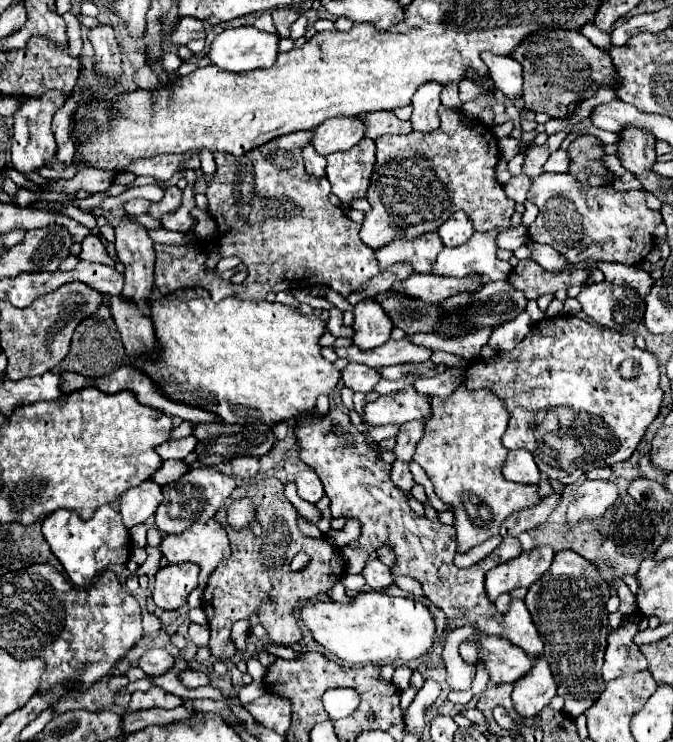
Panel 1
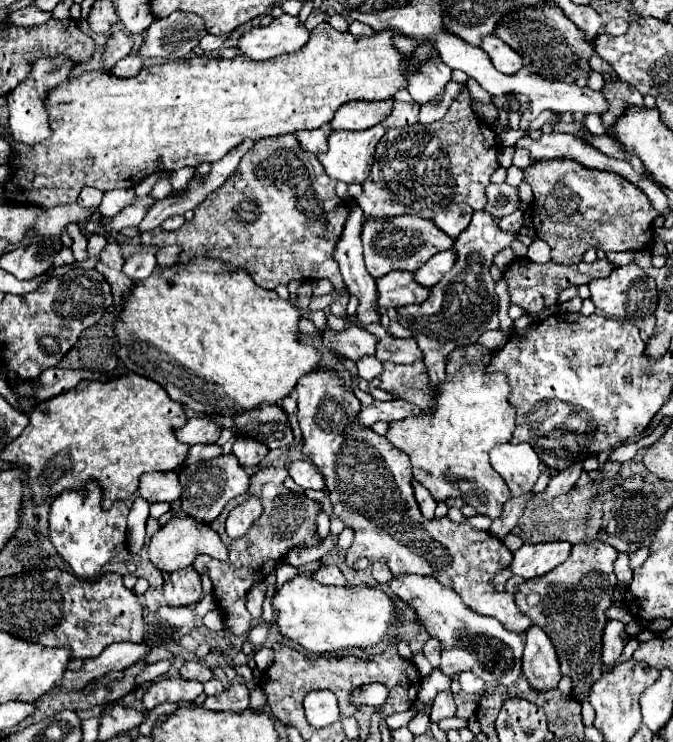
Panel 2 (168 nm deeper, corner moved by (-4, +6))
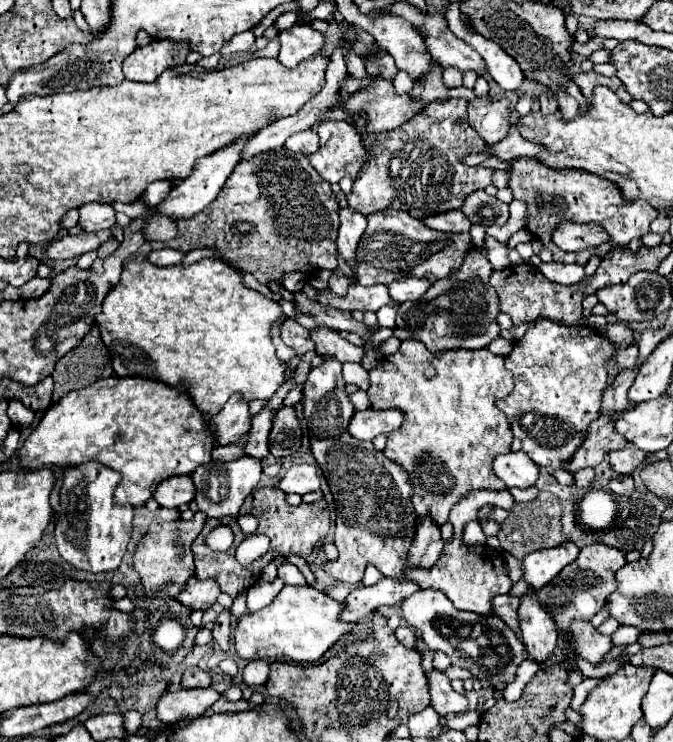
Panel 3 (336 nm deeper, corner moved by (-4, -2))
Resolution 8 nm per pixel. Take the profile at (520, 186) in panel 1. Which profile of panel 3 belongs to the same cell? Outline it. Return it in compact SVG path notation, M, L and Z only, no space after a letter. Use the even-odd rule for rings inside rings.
M484 190L472 192L464 198L464 208L460 208L472 224L492 226L506 224L508 220L508 204L500 202L496 196L488 196Z

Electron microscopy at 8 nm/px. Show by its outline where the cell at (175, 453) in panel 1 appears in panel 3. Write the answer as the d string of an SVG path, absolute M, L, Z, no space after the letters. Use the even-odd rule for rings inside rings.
M232 396L226 406L212 418L210 430L220 444L234 444L250 432L250 420L252 414L248 410L248 402L242 396Z

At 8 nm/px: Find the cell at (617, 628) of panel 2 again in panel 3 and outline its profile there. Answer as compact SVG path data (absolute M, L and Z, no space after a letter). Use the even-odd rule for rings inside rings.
M574 620L570 624L570 636L572 636L572 646L576 648L576 654L592 664L600 664L602 658L612 648L610 636L598 634L598 630L590 622Z

